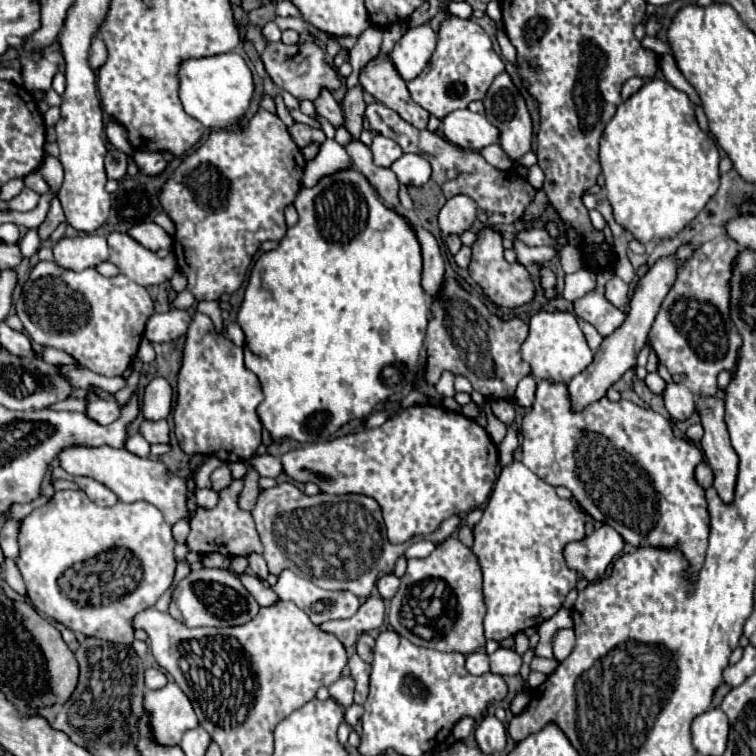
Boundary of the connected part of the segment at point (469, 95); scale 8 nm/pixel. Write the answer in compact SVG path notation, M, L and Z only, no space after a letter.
M449 17L441 23L437 49L423 69L423 73L407 83L407 89L417 105L427 109L433 117L443 121L455 109L467 109L471 101L485 99L493 79L505 71L501 57L493 51L489 35L475 21Z

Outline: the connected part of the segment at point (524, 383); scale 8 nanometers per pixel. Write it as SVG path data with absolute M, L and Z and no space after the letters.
M527 375L527 377L521 379L519 385L517 385L517 391L515 391L515 403L517 403L519 407L529 409L531 403L533 403L533 399L535 399L535 379L533 379L531 375Z

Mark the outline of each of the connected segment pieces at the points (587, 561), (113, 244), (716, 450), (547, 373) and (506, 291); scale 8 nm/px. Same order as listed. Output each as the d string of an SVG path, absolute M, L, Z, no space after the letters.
M601 525L601 529L583 541L569 543L565 547L565 559L571 569L579 571L589 581L597 581L603 577L613 557L623 551L623 547L625 541L613 527Z
M113 231L107 237L107 245L111 251L109 261L131 281L151 287L169 281L177 273L175 255L169 253L165 259L159 259L153 251L145 249L139 241L135 241L127 233Z
M697 397L695 405L701 417L701 425L705 429L705 435L701 439L701 449L707 459L707 465L713 469L713 475L715 475L713 487L717 489L719 497L725 503L729 503L735 491L739 457L733 451L727 435L727 425L723 419L723 399Z
M539 311L529 321L529 337L521 347L523 359L531 365L533 375L553 381L553 383L569 383L577 373L581 373L591 361L593 353L585 341L583 331L579 329L577 317L571 313L547 313Z
M485 227L483 231L479 231L477 241L473 243L473 257L467 269L471 279L499 307L509 307L509 309L521 307L525 303L531 303L535 297L535 283L531 279L531 273L521 263L503 261L503 243L501 243L501 235L495 229Z

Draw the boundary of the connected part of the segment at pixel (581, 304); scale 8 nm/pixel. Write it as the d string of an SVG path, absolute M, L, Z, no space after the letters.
M613 265L607 267L607 271L599 271L595 289L585 293L581 299L577 299L573 303L575 305L575 315L579 319L591 323L603 337L613 333L625 321L625 313L619 311L613 303L607 303L607 299L603 295L603 287L613 275L615 275Z

